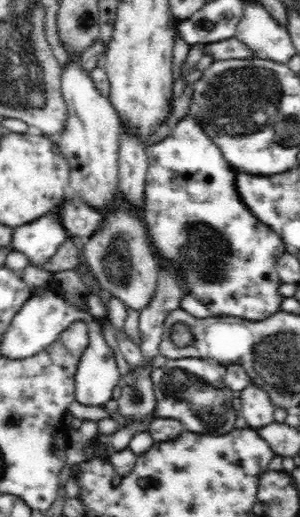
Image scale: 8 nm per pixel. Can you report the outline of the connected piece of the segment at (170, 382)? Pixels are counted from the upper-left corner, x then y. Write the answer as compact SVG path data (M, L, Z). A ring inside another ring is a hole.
M208 358L169 360L162 368L153 369L153 394L156 398L153 417L173 418L181 422L185 431L215 435L230 432L235 428L238 408L233 390L225 385L225 374L226 367Z

